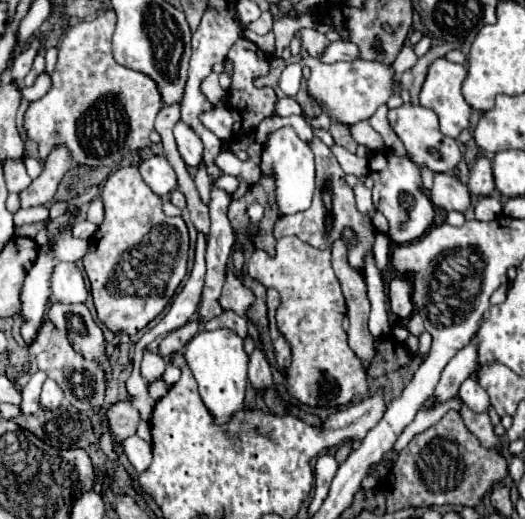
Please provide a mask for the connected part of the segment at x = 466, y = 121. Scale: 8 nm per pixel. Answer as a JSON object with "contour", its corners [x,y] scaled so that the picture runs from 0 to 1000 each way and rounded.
{"contour":[[[846,110],[842,114],[830,114],[819,129],[815,129],[815,141],[811,141],[811,156],[804,164],[804,175],[800,175],[800,202],[804,206],[815,206],[823,210],[834,229],[838,229],[838,249],[846,260],[853,264],[872,264],[872,256],[880,249],[888,249],[895,241],[895,202],[884,195],[880,187],[880,156],[888,152],[888,129],[884,125],[869,125],[869,121],[857,121],[850,118]]]}

